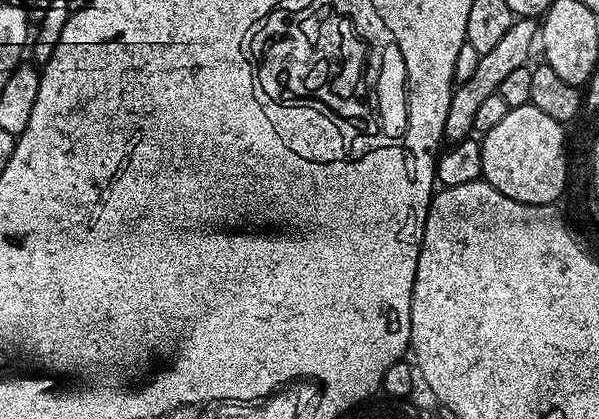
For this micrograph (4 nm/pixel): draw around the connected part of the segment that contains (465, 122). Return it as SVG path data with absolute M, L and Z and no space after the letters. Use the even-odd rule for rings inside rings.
M520 17L513 21L510 25L510 29L506 29L505 35L498 40L498 45L494 45L494 49L490 49L490 53L481 55L478 65L474 69L474 74L471 75L465 83L459 84L459 86L453 90L452 100L450 101L450 113L446 113L446 125L444 126L444 139L447 140L449 144L454 144L458 141L462 141L463 139L467 139L473 134L474 116L478 114L478 108L480 108L491 95L495 95L499 92L502 80L504 80L511 71L518 69L519 67L523 67L529 62L527 60L528 54L531 53L532 47L534 51L534 44L537 42L537 39L537 20L532 17Z

